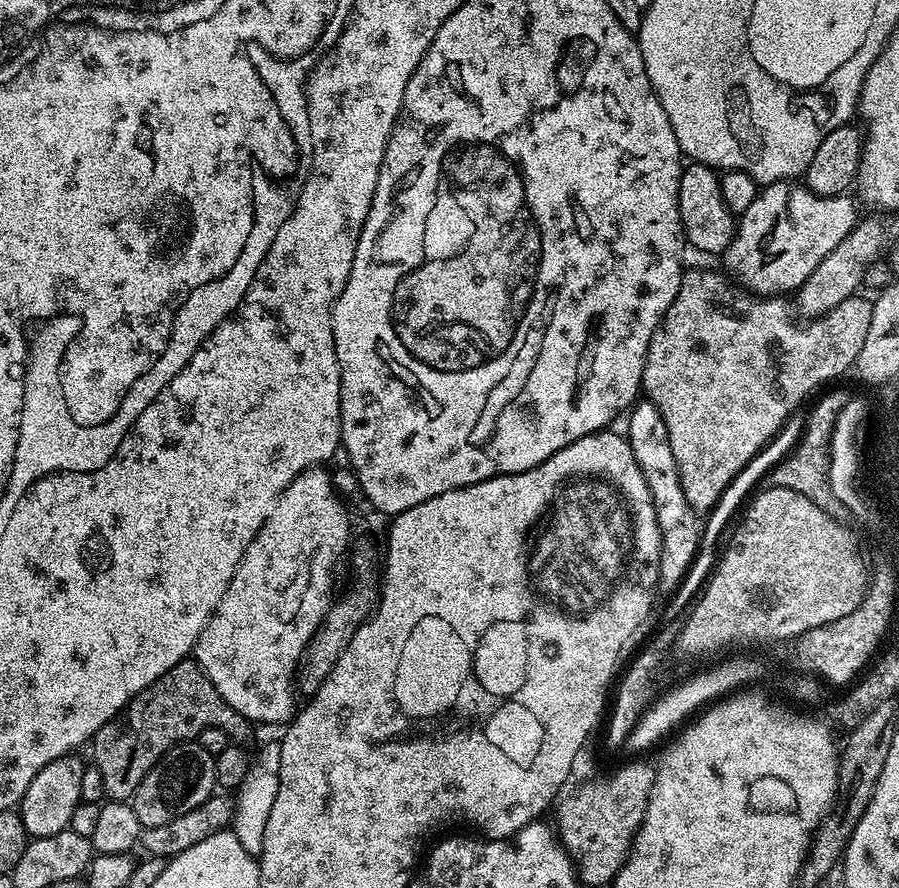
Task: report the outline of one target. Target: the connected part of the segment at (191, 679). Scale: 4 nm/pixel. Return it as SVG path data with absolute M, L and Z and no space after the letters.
M189 658L178 662L169 672L162 674L162 678L158 678L150 686L146 686L146 690L139 692L113 720L106 722L106 726L99 728L92 737L90 741L91 763L98 770L102 770L102 786L105 797L108 800L131 801L142 778L146 778L148 771L171 748L178 744L195 741L202 734L202 730L211 728L226 730L229 741L232 742L244 742L244 739L254 731L250 721L242 714L238 714L238 710L234 710L234 706L226 703L222 694L218 694L218 690L210 682L207 674L198 667L195 659Z

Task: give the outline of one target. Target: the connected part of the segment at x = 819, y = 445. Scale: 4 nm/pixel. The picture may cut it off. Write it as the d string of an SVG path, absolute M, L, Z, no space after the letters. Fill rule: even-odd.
M836 388L826 393L814 406L811 412L805 417L806 426L798 445L794 451L785 457L781 463L773 467L763 477L763 487L770 489L788 489L794 493L800 493L814 502L824 513L830 514L832 518L840 523L845 523L848 518L848 511L833 490L828 481L830 470L830 444L835 430L838 416L844 406L852 397L851 391L844 388Z

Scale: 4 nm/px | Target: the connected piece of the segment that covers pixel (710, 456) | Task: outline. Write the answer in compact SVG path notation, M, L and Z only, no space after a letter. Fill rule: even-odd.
M688 271L681 275L678 294L670 302L670 310L659 317L660 324L654 330L654 338L650 338L642 381L643 395L662 414L662 422L666 422L682 494L697 514L715 509L728 484L772 440L819 384L855 365L872 317L873 301L863 300L863 295L857 294L824 316L805 323L808 324L805 328L795 328L779 299L759 300L744 290L732 292L733 285L721 276L716 272Z

